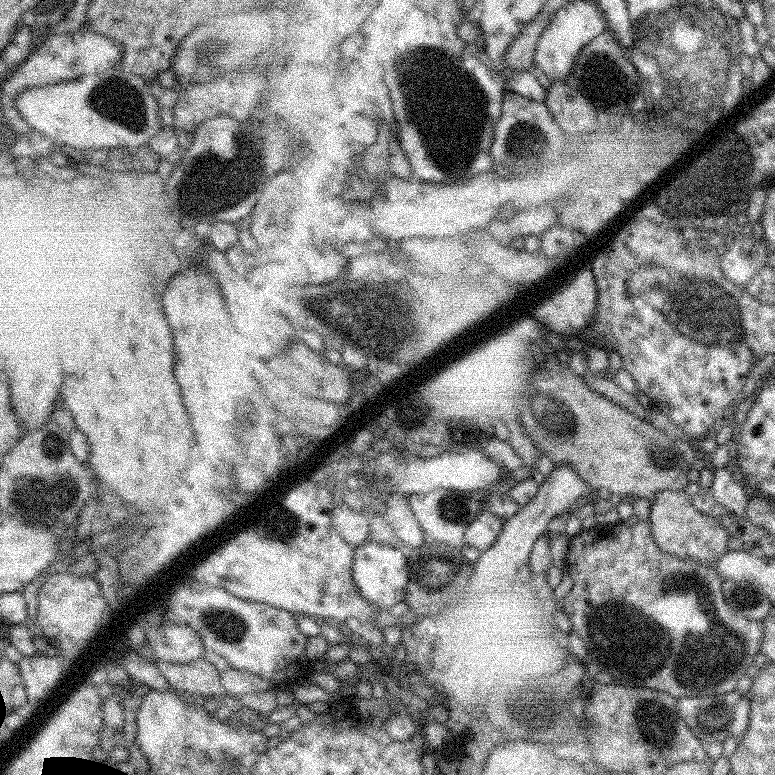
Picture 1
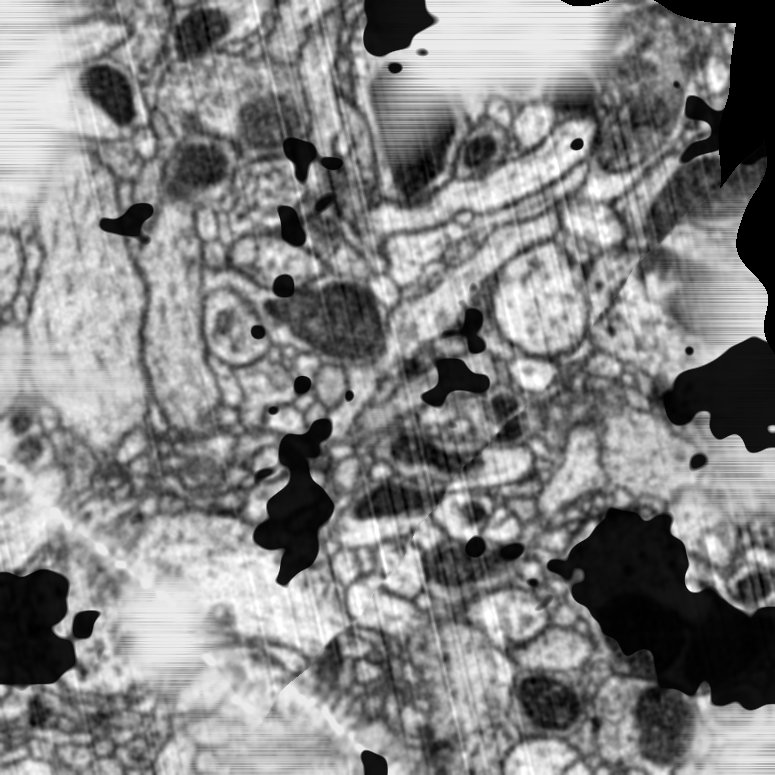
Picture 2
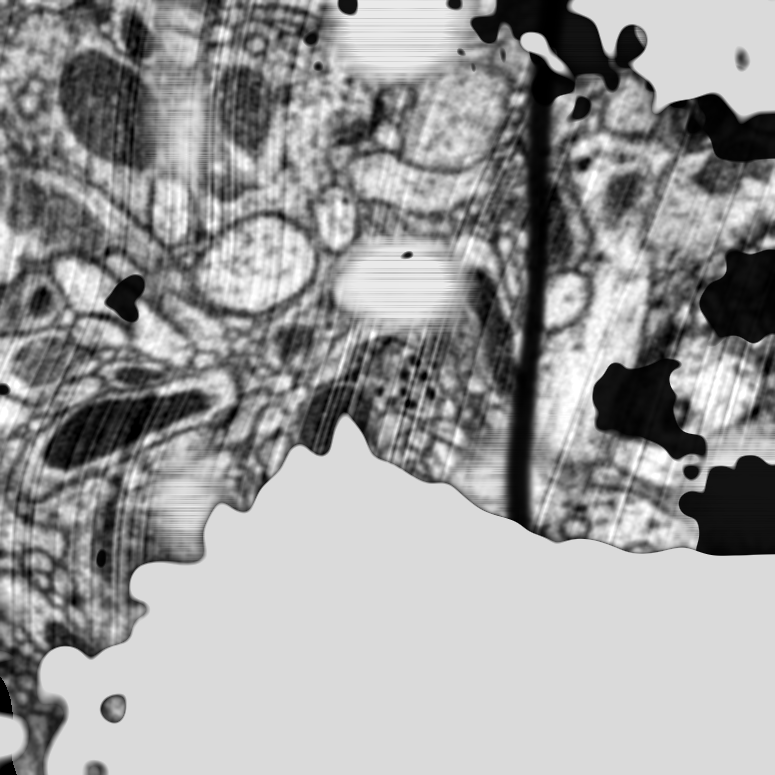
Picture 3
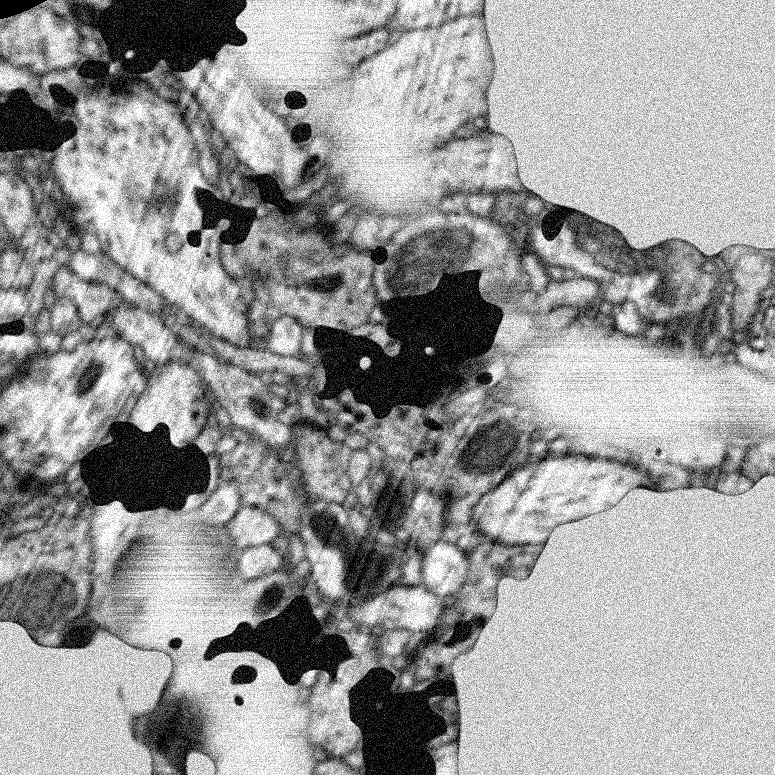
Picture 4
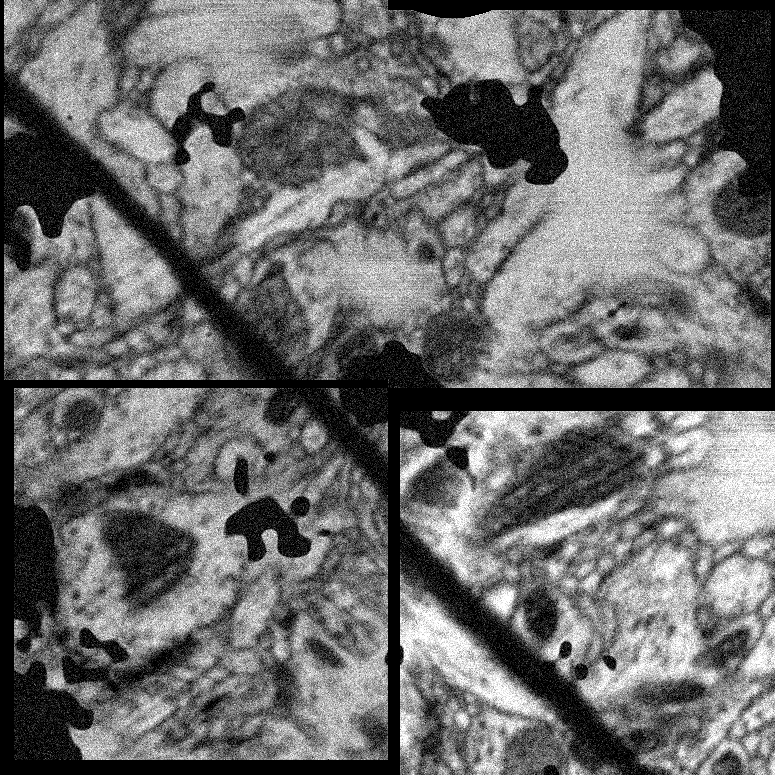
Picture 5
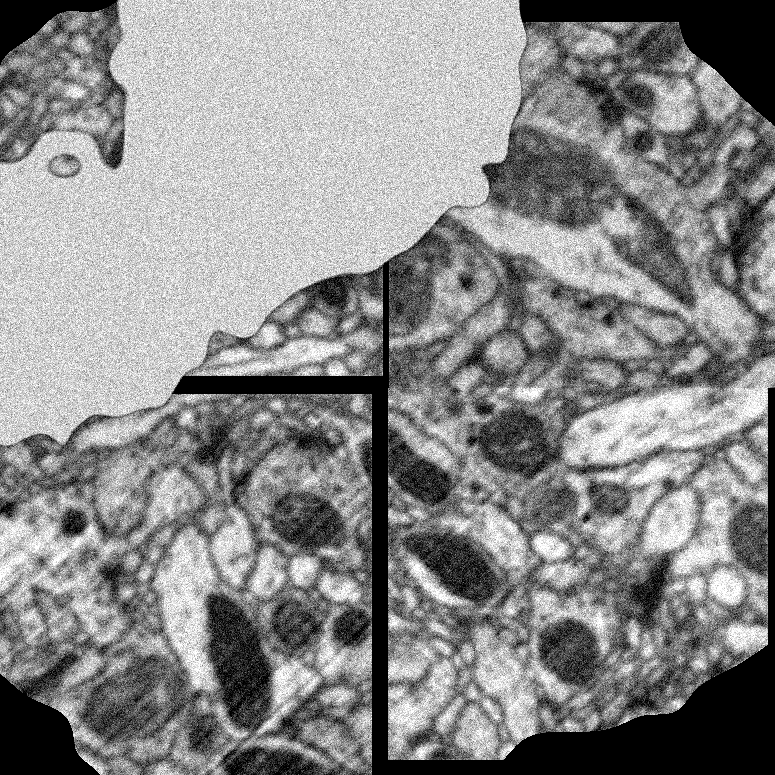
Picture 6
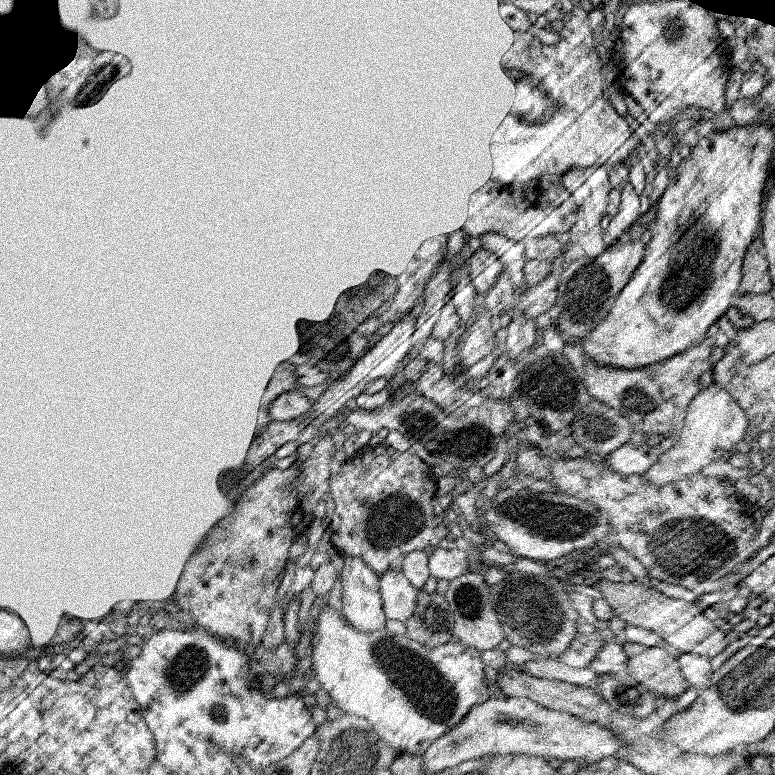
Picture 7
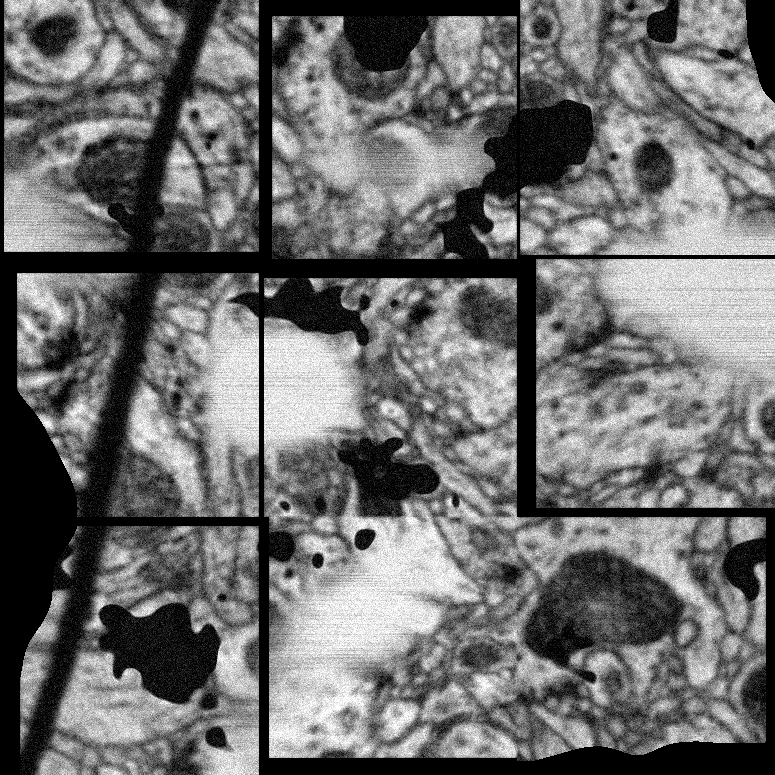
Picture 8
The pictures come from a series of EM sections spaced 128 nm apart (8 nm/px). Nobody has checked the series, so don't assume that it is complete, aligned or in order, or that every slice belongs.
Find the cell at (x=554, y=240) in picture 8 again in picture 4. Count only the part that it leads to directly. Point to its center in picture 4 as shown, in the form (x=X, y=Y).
(x=221, y=509)

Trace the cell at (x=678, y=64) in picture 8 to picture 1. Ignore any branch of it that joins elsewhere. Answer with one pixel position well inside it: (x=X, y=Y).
(x=519, y=774)

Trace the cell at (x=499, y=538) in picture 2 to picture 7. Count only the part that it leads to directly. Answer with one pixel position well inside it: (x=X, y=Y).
(x=449, y=565)

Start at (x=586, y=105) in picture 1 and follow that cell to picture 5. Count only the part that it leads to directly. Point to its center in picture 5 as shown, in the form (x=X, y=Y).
(x=528, y=198)

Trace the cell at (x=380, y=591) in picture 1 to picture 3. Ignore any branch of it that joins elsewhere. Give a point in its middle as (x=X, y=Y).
(x=557, y=300)

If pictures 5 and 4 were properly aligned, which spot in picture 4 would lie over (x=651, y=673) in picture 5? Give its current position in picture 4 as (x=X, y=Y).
(x=204, y=742)

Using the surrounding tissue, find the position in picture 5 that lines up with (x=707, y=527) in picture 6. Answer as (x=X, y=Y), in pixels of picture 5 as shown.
(x=725, y=241)

